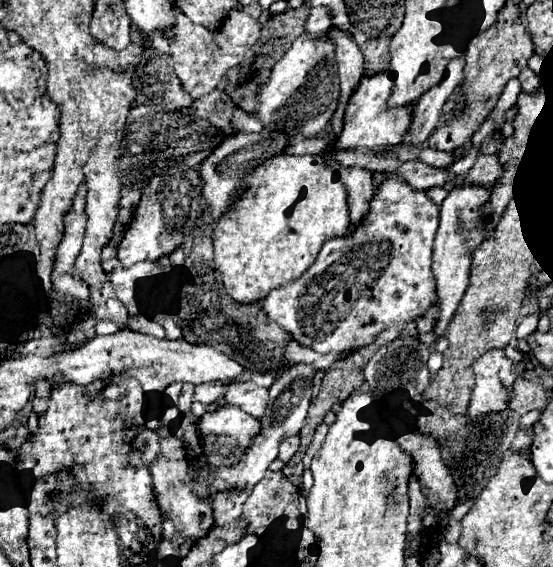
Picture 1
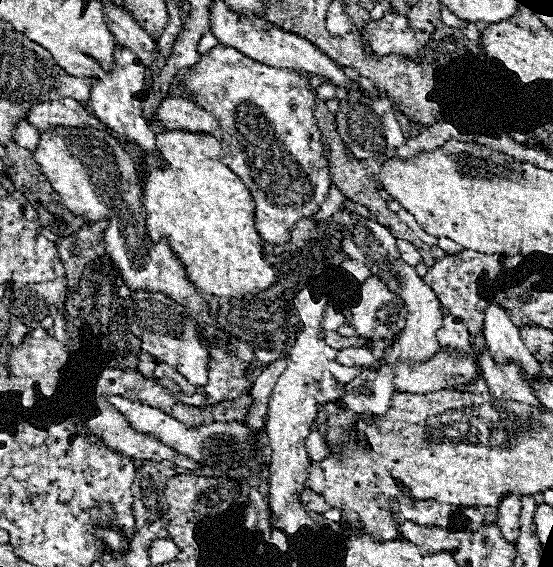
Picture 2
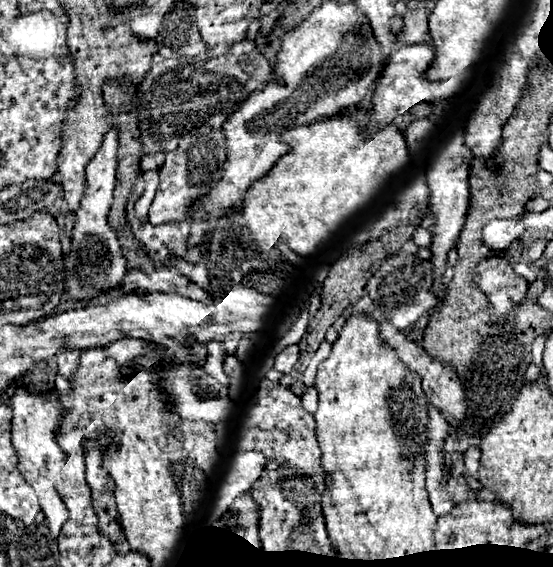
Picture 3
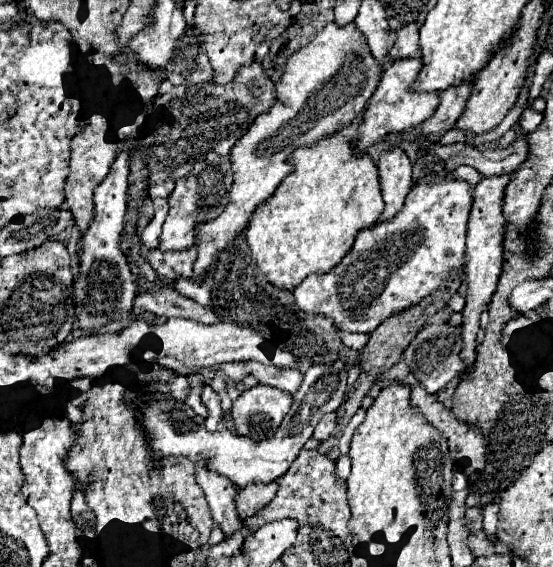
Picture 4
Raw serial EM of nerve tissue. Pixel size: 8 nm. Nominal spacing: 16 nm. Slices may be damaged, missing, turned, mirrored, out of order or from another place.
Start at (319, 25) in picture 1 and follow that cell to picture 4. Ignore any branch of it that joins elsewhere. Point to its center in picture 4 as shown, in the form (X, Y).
(347, 8)

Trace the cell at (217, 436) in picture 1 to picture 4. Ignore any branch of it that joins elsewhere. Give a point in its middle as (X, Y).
(258, 414)

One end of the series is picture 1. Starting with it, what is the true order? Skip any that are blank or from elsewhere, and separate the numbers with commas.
1, 2, 3, 4

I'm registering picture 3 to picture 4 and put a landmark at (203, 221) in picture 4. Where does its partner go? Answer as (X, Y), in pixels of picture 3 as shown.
(194, 196)

